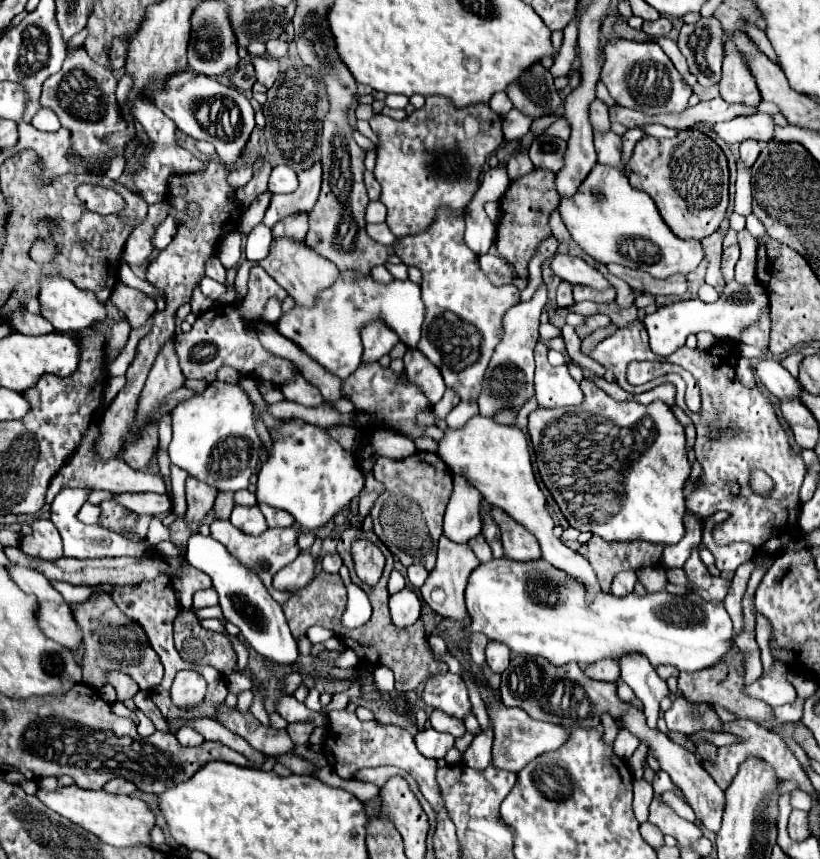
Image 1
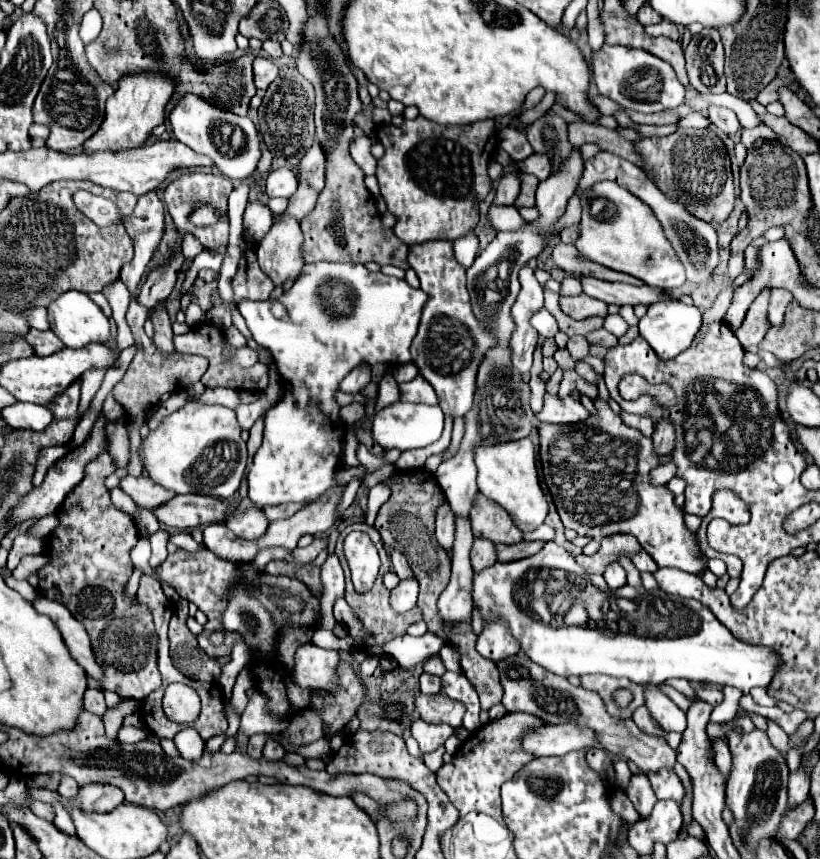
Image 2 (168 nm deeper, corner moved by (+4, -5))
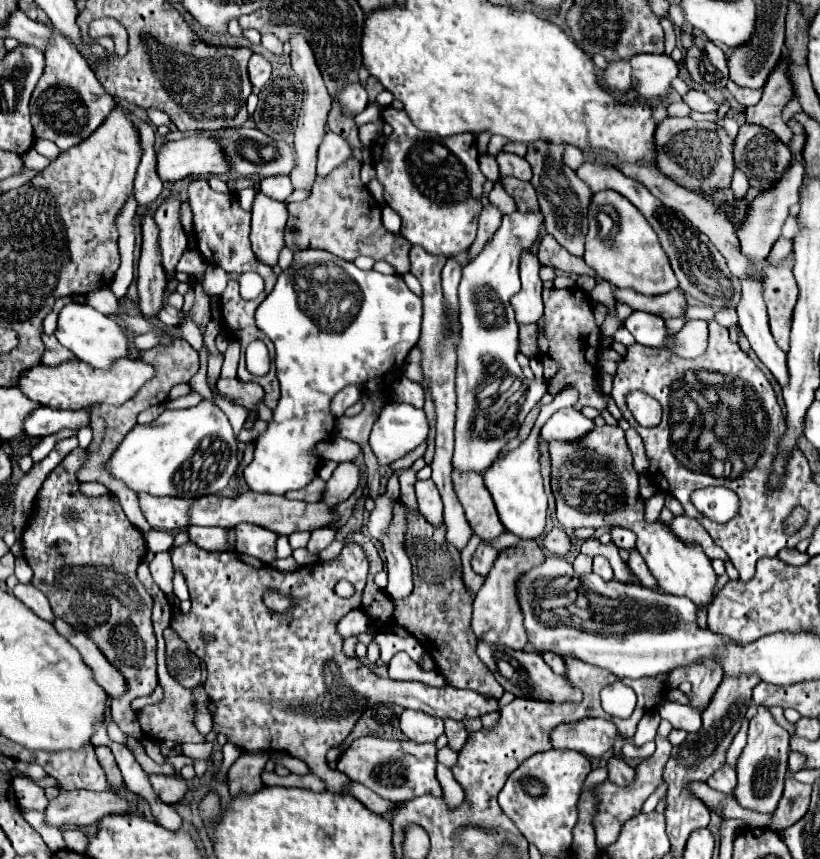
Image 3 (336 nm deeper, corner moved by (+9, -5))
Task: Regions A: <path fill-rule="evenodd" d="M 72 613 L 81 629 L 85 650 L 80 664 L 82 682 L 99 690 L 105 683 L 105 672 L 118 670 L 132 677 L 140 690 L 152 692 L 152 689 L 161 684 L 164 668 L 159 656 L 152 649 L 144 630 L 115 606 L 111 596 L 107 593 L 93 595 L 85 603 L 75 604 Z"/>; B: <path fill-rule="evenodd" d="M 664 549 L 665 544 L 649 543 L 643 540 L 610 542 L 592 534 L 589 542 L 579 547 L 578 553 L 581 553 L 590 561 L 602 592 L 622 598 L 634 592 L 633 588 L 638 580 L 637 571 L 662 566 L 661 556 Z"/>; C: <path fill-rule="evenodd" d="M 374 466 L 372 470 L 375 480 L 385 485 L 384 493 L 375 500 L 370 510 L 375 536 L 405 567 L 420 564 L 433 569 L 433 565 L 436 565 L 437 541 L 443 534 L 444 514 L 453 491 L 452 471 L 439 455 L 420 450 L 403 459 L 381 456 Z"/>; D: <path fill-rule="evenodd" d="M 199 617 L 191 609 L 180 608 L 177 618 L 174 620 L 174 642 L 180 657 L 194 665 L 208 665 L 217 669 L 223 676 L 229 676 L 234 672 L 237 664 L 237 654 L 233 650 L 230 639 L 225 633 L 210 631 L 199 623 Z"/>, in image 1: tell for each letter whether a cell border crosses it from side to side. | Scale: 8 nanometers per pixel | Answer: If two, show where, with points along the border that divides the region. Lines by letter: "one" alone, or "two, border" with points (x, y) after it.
A: one
B: two, border (635, 572), (630, 569), (619, 571), (611, 581), (610, 592)
C: one
D: one

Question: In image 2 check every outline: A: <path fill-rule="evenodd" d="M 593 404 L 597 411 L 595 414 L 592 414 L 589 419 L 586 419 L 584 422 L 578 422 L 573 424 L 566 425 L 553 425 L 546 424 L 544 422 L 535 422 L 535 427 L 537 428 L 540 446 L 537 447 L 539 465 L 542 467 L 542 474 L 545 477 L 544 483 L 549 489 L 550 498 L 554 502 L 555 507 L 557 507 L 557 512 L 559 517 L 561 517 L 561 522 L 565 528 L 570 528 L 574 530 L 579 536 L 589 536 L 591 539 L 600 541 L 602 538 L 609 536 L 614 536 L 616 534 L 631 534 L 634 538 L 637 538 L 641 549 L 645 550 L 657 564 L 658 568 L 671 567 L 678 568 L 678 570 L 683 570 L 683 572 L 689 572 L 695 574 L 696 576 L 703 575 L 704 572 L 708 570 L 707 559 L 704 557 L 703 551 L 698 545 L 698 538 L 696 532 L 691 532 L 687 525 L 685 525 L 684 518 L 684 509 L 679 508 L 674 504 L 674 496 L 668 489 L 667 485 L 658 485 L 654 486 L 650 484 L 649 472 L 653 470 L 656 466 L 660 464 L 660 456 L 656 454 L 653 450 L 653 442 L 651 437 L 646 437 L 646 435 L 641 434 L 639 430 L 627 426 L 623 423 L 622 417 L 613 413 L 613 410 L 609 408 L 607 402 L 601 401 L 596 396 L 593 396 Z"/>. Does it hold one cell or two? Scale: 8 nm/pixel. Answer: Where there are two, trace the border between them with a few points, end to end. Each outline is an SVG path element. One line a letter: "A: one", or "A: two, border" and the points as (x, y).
A: one

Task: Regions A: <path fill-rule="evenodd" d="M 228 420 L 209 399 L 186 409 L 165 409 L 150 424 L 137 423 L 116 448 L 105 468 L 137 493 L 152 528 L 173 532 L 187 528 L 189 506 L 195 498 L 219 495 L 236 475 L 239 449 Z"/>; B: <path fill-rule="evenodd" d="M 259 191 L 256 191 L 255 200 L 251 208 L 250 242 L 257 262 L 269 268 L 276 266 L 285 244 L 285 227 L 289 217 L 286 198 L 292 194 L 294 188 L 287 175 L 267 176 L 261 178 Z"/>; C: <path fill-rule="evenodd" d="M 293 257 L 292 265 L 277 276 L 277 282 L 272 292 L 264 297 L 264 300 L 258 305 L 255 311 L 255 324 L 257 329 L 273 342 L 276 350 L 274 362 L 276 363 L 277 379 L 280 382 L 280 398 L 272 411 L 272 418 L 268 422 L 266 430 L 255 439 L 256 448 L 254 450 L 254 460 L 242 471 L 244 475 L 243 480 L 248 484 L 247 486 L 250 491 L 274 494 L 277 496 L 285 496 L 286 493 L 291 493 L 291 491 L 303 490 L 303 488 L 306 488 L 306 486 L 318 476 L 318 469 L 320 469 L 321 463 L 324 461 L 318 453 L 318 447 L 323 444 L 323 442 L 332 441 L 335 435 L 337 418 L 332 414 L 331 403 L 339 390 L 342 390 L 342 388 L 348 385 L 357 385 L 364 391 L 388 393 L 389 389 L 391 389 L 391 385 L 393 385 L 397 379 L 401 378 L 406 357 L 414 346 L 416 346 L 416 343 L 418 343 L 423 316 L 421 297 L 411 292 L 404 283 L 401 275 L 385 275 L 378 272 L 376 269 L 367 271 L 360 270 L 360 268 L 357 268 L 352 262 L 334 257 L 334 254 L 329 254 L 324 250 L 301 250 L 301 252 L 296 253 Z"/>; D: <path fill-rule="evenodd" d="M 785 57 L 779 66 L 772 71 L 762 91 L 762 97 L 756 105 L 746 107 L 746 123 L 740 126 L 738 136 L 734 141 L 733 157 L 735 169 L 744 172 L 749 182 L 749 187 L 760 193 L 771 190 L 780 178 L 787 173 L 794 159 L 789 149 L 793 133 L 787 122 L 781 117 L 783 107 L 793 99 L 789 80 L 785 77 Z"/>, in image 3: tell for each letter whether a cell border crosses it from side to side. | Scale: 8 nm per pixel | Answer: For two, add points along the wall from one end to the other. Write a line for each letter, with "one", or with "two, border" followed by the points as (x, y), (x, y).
A: two, border (137, 493), (174, 495), (193, 500)
B: two, border (259, 191), (272, 197), (284, 202)
C: one
D: two, border (746, 123), (769, 129), (788, 147)

